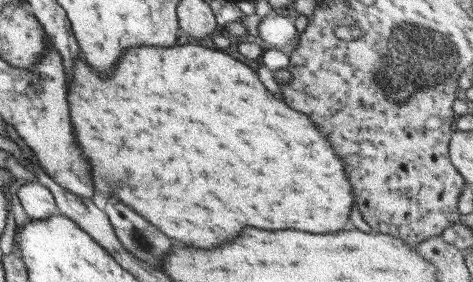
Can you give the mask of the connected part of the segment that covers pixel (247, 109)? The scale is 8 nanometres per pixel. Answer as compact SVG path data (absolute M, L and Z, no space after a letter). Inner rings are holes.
M176 43L170 47L132 47L124 53L124 57L120 57L116 69L112 71L112 77L100 79L96 73L90 71L90 66L82 61L81 56L72 64L72 71L74 79L68 89L70 121L76 133L76 141L84 157L92 165L94 196L98 201L104 201L112 193L124 205L140 213L154 227L158 227L166 237L178 239L198 249L220 247L224 241L238 237L244 227L256 227L266 231L298 229L308 233L334 233L350 228L348 214L352 203L355 203L355 193L352 191L347 173L343 171L343 161L335 154L331 143L323 133L314 129L307 115L288 107L283 101L276 101L274 95L262 87L256 72L244 63L232 59L222 50L214 51L198 43Z

